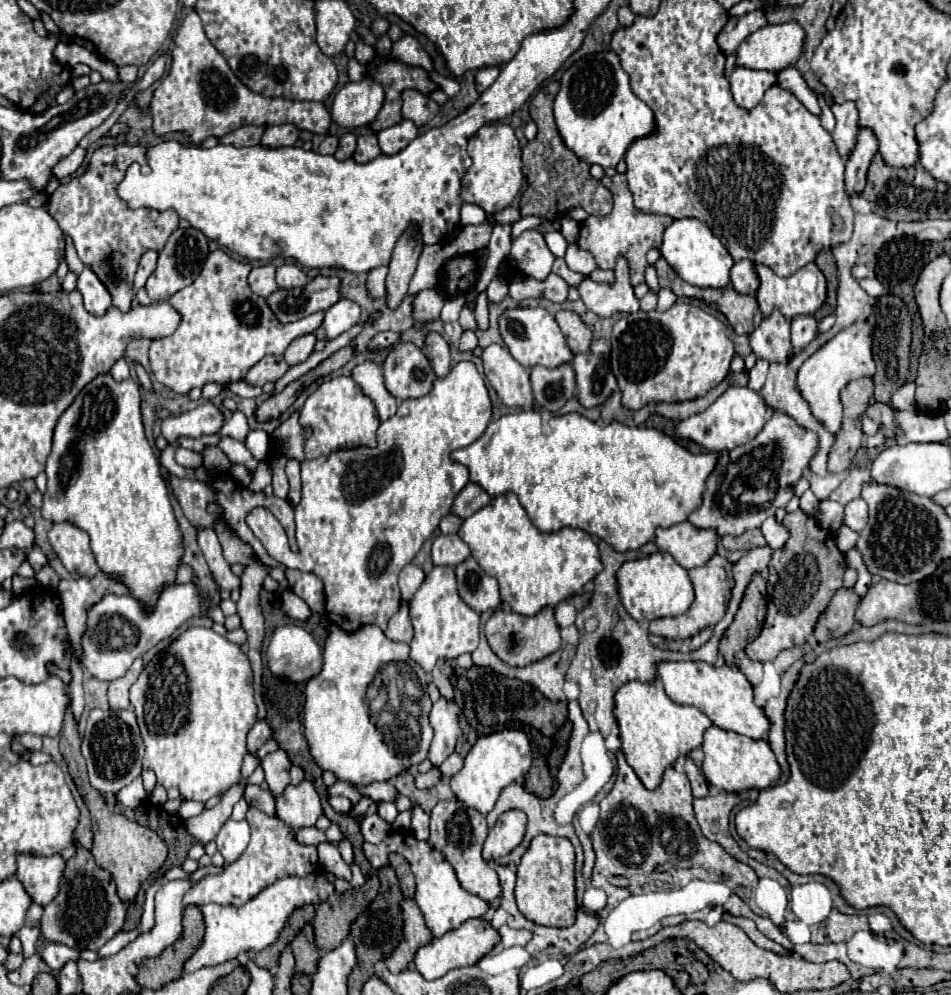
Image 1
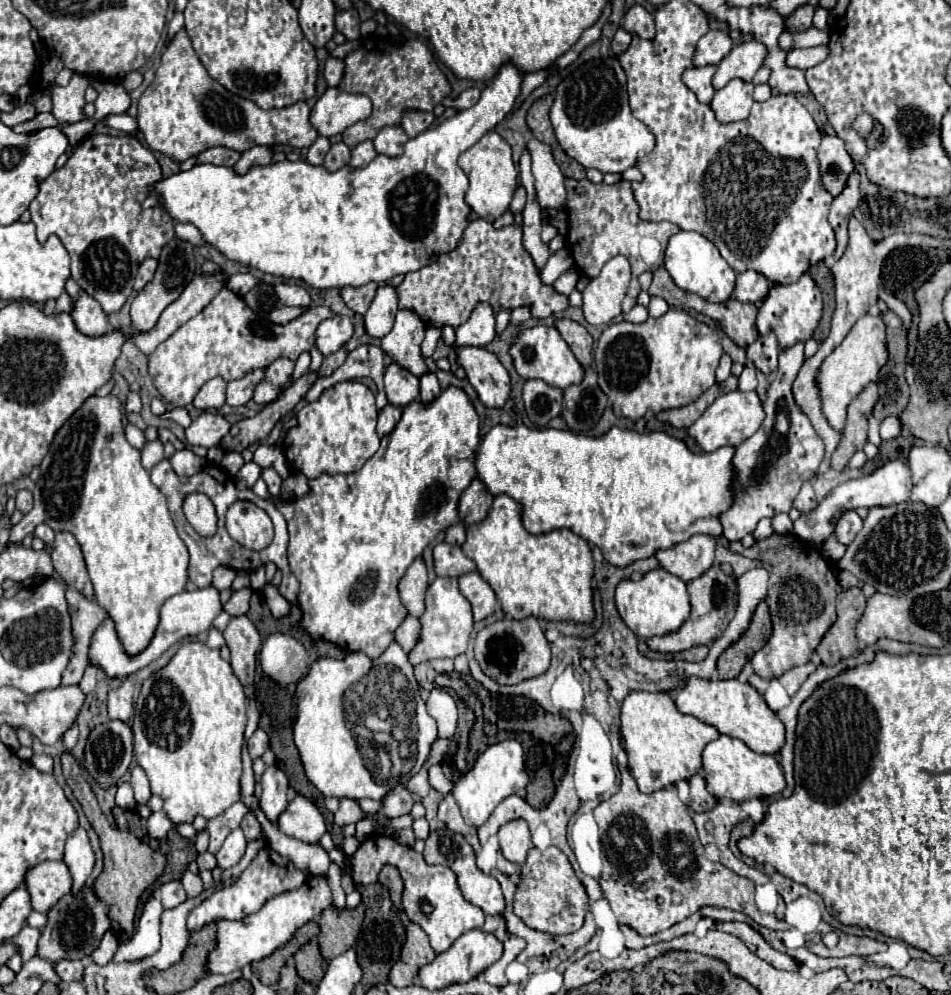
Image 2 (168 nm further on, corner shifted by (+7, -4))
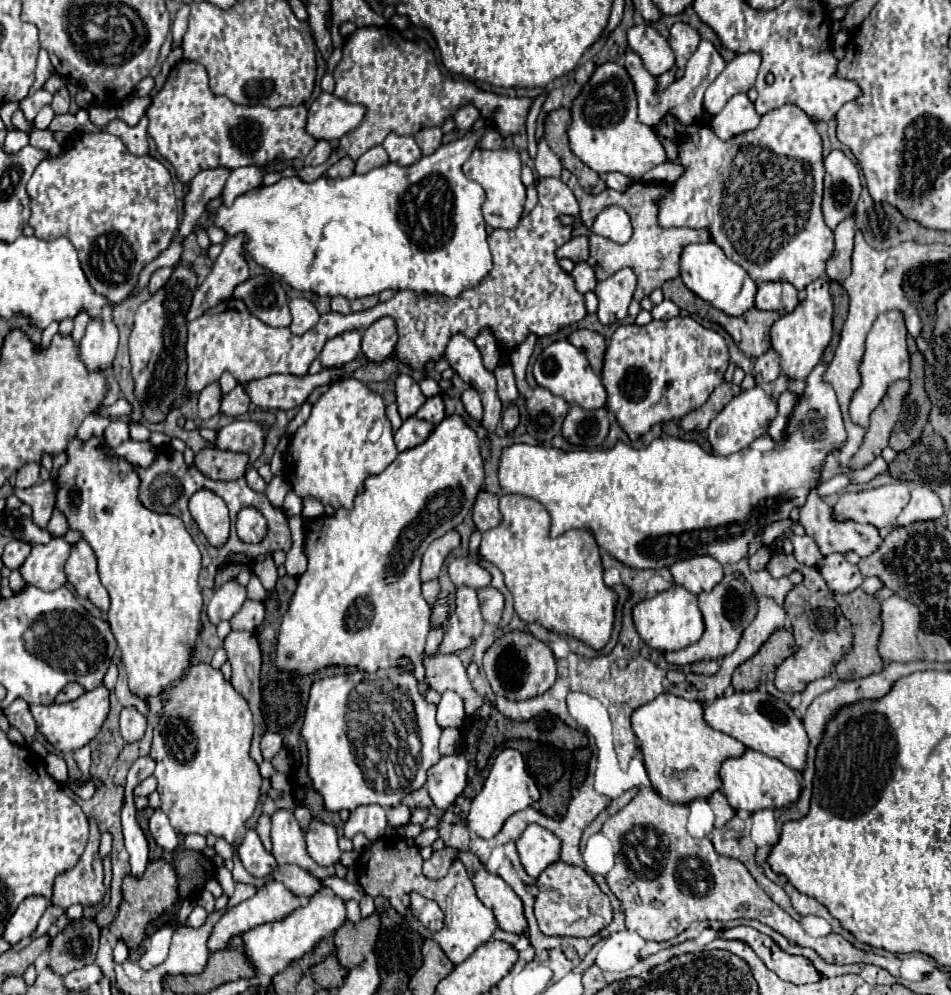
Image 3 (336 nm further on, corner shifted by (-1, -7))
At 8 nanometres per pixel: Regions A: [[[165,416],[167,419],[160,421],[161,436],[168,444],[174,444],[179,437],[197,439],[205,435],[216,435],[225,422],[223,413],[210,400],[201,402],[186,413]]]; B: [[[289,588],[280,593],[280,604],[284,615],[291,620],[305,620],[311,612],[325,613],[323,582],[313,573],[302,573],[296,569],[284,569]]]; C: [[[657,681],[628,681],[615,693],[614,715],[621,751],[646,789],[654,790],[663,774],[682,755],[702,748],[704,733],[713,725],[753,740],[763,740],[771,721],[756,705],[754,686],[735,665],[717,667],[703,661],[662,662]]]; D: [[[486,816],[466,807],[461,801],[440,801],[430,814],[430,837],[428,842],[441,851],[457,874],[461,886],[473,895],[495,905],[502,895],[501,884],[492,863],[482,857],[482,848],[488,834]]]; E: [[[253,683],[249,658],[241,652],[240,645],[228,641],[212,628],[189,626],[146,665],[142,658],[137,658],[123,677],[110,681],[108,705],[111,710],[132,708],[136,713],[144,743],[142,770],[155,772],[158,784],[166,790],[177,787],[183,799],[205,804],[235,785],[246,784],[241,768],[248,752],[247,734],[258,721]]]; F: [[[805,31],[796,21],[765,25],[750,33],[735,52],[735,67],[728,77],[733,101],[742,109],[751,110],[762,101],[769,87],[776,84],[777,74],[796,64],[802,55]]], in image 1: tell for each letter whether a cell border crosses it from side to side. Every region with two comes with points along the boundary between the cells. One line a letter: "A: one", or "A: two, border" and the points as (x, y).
A: one
B: two, border (289, 588), (301, 599), (312, 611)
C: two, border (656, 681), (662, 685), (664, 692), (675, 702), (696, 706), (713, 724)
D: one
E: two, border (144, 665), (129, 689), (129, 702), (132, 707)
F: two, border (736, 66), (771, 70), (776, 74)

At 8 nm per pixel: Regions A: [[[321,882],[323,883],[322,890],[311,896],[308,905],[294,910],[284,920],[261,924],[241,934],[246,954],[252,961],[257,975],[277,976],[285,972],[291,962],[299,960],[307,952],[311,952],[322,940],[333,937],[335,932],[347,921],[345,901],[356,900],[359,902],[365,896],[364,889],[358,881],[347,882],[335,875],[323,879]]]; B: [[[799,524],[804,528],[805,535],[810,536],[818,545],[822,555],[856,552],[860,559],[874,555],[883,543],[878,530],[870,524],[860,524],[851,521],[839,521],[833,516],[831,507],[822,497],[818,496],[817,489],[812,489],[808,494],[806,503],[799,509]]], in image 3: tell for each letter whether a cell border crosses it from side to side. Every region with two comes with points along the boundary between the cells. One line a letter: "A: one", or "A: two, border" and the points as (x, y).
A: two, border (323, 887), (329, 887), (341, 899), (345, 900)
B: one

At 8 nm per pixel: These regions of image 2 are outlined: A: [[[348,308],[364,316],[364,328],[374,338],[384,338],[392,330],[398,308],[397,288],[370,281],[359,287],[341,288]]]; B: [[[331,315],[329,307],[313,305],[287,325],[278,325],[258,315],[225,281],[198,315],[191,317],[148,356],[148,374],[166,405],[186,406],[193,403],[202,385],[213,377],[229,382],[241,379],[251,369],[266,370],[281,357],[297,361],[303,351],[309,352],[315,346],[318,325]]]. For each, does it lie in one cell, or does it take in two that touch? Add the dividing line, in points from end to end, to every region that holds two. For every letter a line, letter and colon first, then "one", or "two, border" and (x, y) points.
A: two, border (379, 284), (372, 300), (364, 315)
B: one

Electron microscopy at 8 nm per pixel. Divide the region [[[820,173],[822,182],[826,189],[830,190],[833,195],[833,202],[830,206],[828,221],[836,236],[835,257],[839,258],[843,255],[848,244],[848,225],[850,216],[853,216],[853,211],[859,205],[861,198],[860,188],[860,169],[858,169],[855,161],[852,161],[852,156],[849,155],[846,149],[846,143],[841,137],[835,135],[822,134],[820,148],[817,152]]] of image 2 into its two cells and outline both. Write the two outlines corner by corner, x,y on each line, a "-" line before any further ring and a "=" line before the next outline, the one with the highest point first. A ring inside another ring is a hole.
822,134
820,148
817,152
822,182
831,195
836,197
857,165
852,161
841,137
=
856,167
847,177
842,192
833,197
833,202
830,206
828,221
836,236
836,258
843,255
848,244
847,229
849,219
850,216
853,216
853,211
859,205
861,198
860,177
860,169

